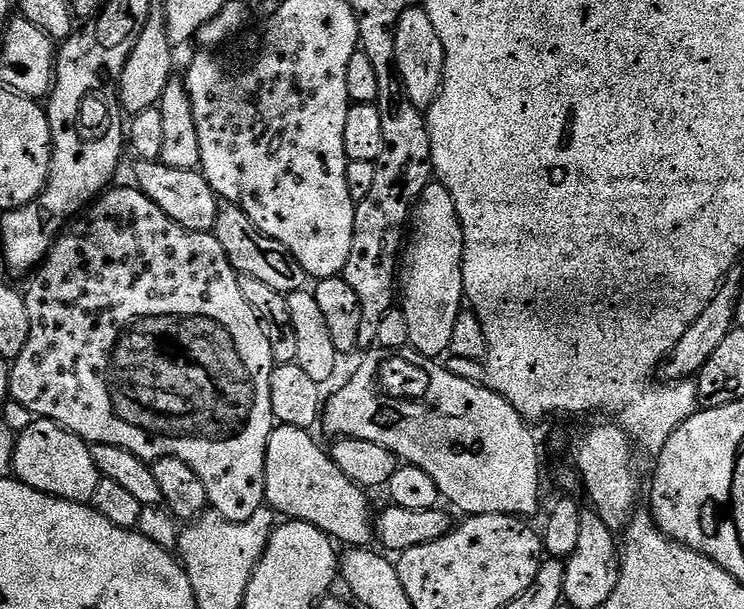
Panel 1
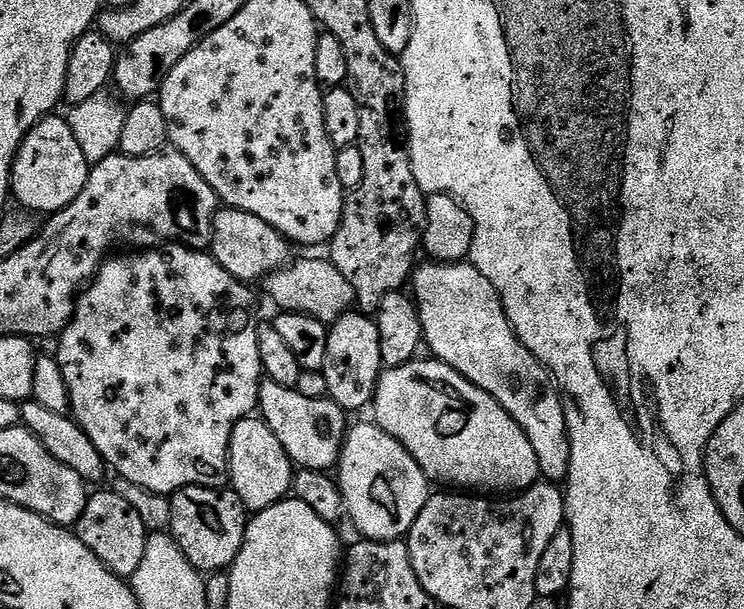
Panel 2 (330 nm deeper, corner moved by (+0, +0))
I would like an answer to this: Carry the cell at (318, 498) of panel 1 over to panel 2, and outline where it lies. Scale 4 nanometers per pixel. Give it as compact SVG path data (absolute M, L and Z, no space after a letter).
M245 418L234 426L228 447L230 488L244 503L249 513L255 514L285 499L294 488L294 465L282 442L274 438L274 430L263 418Z

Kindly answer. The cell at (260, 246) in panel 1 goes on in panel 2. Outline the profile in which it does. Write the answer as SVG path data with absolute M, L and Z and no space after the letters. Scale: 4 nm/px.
M331 259L298 260L280 268L277 272L272 272L263 281L262 287L268 291L269 298L277 304L277 309L285 312L301 312L321 320L323 324L332 325L338 317L356 304L356 295L350 282L346 282L346 278L338 274Z

